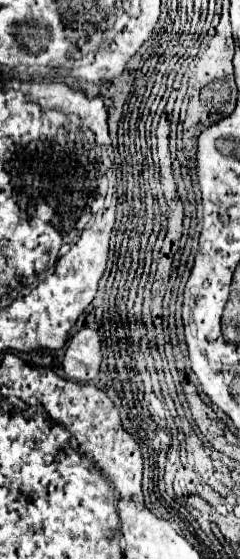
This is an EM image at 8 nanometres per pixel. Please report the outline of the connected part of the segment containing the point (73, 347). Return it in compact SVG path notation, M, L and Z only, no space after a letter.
M81 329L71 341L65 351L63 369L67 379L87 383L91 381L101 367L101 337L95 329Z

